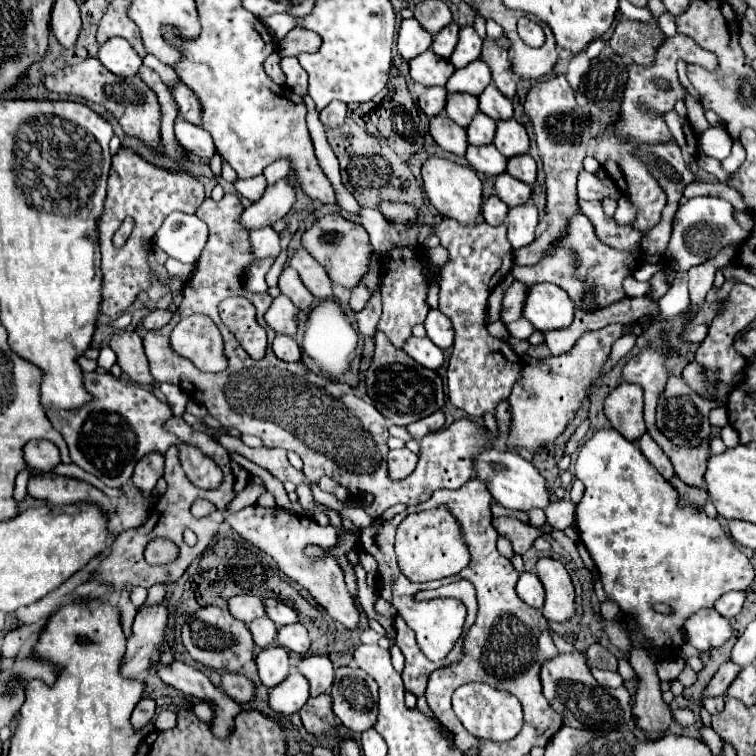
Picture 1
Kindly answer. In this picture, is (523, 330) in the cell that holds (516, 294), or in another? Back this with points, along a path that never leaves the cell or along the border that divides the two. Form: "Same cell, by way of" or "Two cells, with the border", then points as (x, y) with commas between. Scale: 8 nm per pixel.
Two cells, with the border (506, 325), (514, 323), (516, 320), (519, 320), (523, 315)

